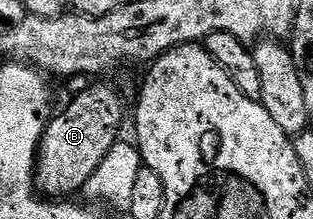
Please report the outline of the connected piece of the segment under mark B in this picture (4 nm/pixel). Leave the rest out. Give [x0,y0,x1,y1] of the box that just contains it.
[36,83,128,197]

